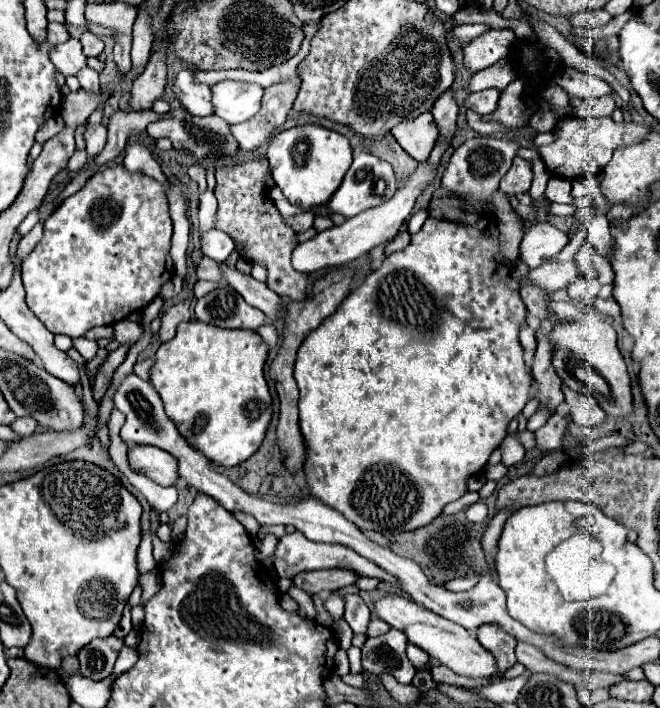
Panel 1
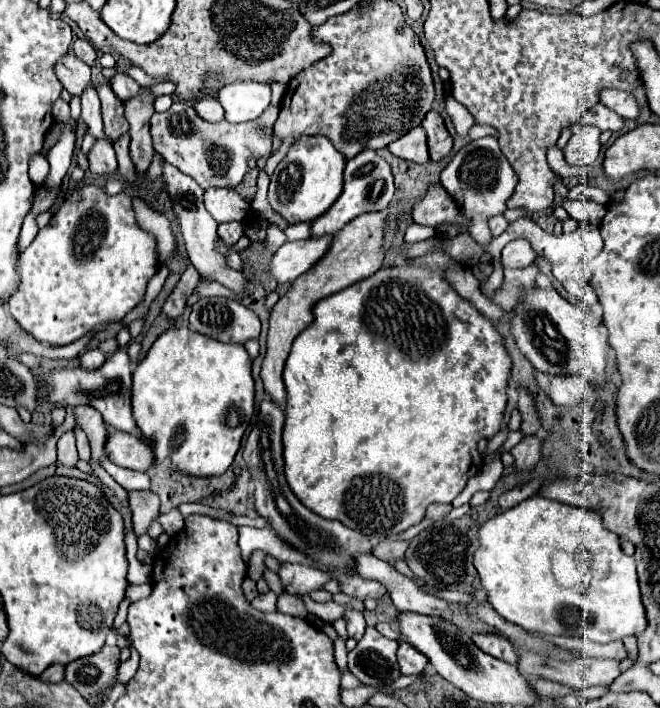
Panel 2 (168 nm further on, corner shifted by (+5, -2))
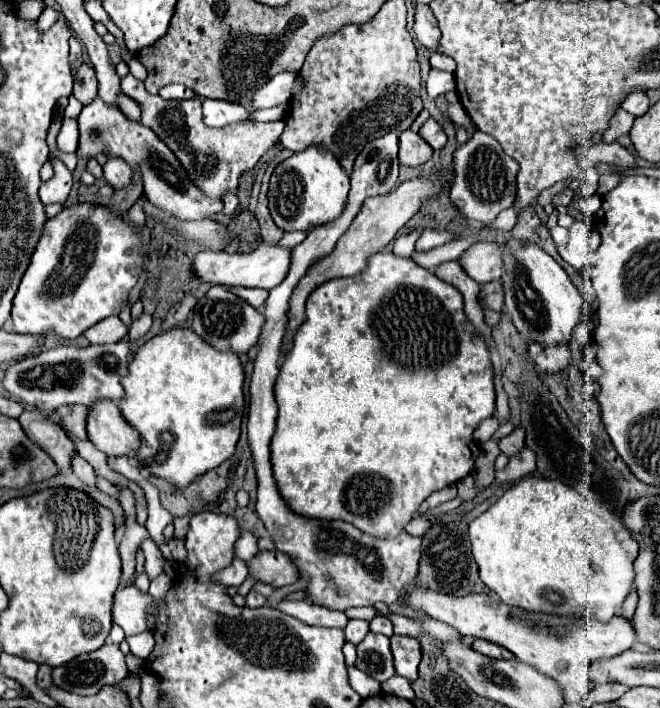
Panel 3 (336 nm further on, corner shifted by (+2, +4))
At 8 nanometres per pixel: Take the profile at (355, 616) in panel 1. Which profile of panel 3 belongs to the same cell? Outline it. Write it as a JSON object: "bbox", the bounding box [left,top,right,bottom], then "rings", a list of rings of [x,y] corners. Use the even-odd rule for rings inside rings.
{"bbox":[344,620,368,644],"rings":[[[350,620],[348,626],[344,628],[346,632],[346,640],[350,640],[352,644],[360,644],[364,640],[364,636],[368,634],[368,622],[366,620]]]}

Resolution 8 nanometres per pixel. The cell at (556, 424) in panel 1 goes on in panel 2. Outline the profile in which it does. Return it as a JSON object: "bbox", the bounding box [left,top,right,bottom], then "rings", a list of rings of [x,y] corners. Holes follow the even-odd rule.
{"bbox":[511,436,539,472],"rings":[[[527,436],[523,438],[513,450],[511,450],[513,458],[515,458],[515,470],[517,472],[525,472],[531,470],[537,462],[539,462],[539,438],[537,436]]]}

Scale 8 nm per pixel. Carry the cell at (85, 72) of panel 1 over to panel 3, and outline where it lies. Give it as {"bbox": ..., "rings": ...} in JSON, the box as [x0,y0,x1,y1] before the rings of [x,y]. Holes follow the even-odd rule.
{"bbox":[76,98,224,222],"rings":[[[94,98],[90,104],[82,108],[78,116],[78,124],[80,124],[80,146],[76,152],[78,156],[94,158],[98,152],[120,156],[132,168],[134,166],[140,168],[142,180],[144,180],[144,194],[154,206],[166,210],[180,222],[192,222],[192,220],[218,222],[216,214],[224,210],[222,200],[206,198],[206,194],[202,194],[202,190],[198,190],[198,186],[190,182],[178,158],[168,150],[168,146],[150,128],[142,126],[140,122],[126,120],[126,116],[118,108],[104,104],[100,98]]]}

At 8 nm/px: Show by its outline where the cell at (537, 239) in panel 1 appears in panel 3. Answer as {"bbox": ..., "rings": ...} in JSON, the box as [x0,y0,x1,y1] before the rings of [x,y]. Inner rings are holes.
{"bbox":[460,242,506,284],"rings":[[[478,242],[460,256],[460,264],[466,274],[478,284],[498,280],[502,276],[502,250],[506,246],[498,242]]]}

